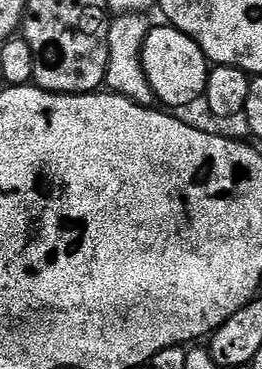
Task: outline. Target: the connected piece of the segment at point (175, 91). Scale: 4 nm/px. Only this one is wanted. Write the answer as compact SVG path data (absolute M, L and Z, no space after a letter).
M172 26L164 27L150 27L143 42L141 61L147 74L147 82L151 82L156 103L169 110L181 110L177 108L185 108L196 100L198 103L204 97L211 62L203 54L201 47L193 41L192 36Z

